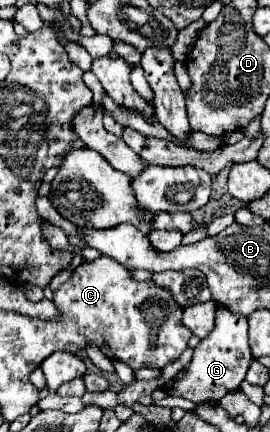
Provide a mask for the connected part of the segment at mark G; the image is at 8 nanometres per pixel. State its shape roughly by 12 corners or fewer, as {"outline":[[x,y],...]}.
{"outline":[[217,304],[171,396],[219,402],[239,390],[253,354],[247,318]]}

